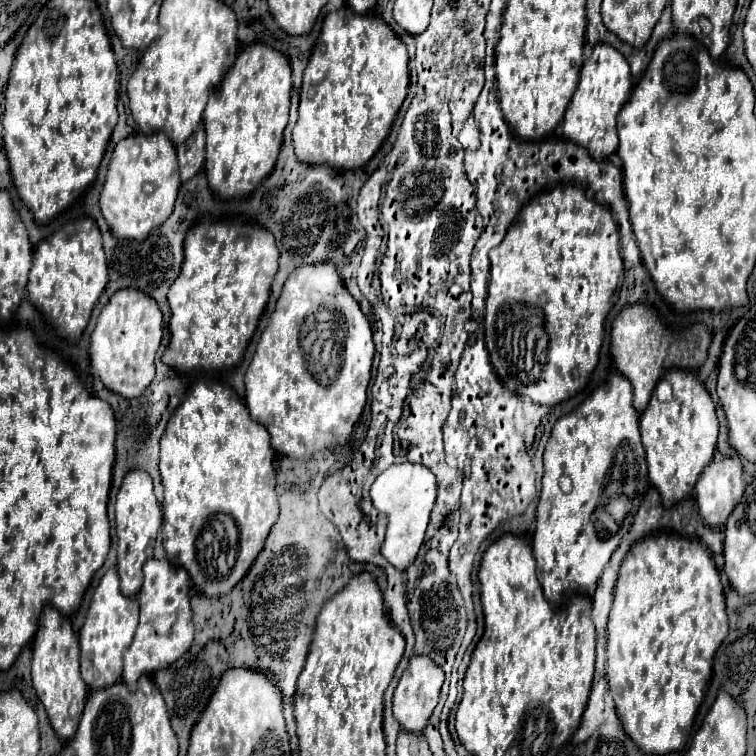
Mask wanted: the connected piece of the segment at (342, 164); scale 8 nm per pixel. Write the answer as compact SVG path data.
M350 8L328 14L304 70L298 122L292 132L296 158L310 166L328 164L334 170L356 170L364 166L388 136L392 122L408 94L408 84L410 74L406 44L388 28L382 18L372 14L354 14Z

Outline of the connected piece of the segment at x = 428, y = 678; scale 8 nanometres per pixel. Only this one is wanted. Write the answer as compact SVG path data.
M412 656L402 678L394 690L394 716L408 732L424 732L432 710L440 700L440 688L444 682L444 670L430 656Z

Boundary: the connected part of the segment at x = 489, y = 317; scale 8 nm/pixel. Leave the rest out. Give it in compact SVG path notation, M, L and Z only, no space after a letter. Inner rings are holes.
M558 184L534 196L530 204L520 210L504 240L490 250L490 262L484 330L494 372L502 378L506 388L536 404L554 406L572 398L588 384L598 364L604 322L612 310L612 296L624 276L620 234L610 210L588 200L582 188ZM574 366L580 370L578 380L572 376Z

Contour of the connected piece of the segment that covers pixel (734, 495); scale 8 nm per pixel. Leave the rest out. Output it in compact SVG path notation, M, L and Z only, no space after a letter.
M716 456L700 474L696 482L696 502L698 502L698 518L704 526L712 530L724 530L726 518L732 514L734 506L742 500L746 482L742 478L742 464L738 458L722 458Z

